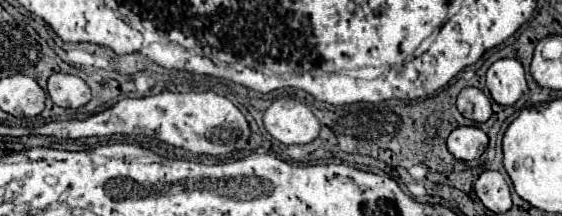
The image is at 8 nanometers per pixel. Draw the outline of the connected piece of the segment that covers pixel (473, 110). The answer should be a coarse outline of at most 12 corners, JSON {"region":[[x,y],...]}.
{"region":[[464,88],[456,100],[458,112],[474,122],[492,116],[488,96]]}

